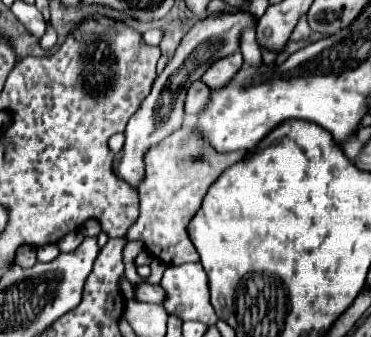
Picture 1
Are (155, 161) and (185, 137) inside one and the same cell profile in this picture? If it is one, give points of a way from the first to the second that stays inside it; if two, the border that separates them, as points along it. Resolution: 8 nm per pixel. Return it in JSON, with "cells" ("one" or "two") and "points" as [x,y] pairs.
{"cells":"one","points":[[176,153]]}

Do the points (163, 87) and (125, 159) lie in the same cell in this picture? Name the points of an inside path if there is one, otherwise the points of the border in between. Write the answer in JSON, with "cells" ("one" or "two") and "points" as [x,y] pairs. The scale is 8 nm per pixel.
{"cells":"one","points":[[156,90],[129,149]]}

